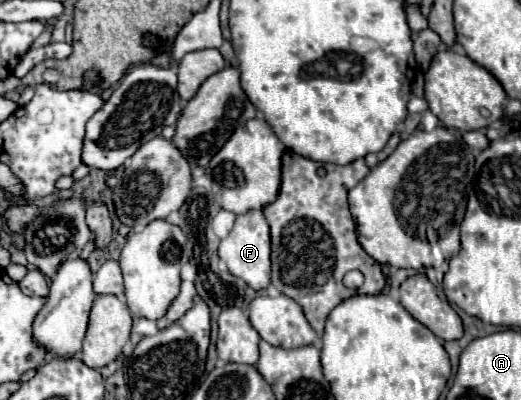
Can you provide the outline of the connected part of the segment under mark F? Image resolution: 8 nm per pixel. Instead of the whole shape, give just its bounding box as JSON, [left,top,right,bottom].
[218,210,271,290]

